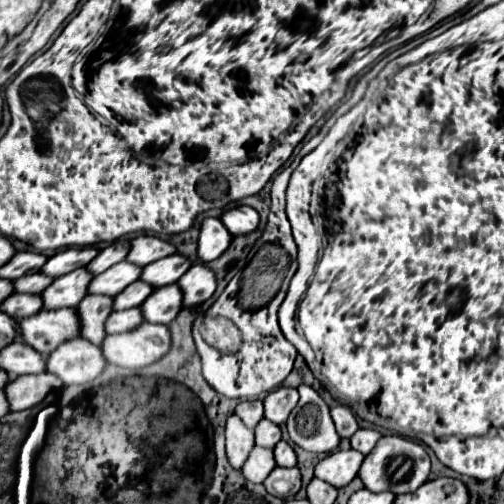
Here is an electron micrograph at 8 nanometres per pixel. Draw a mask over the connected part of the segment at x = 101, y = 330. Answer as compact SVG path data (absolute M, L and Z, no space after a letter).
M87 295L77 305L81 317L81 337L89 339L91 343L101 345L105 339L105 319L113 311L113 297L109 295Z

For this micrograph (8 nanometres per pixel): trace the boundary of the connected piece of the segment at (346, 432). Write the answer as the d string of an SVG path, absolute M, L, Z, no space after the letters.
M343 405L331 409L331 417L333 417L335 427L337 427L337 433L341 437L351 437L359 429L359 425L355 427L355 415L351 413L351 409L347 409Z

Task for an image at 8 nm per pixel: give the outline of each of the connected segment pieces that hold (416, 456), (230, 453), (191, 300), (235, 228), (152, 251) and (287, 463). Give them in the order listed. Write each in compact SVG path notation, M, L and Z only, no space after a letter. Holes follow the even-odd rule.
M385 435L379 439L375 449L365 457L359 477L369 491L393 491L395 495L413 493L429 477L429 455L425 447L419 445L417 441L411 441L401 435ZM395 475L397 475L397 481L395 481Z
M231 415L227 419L225 437L227 437L227 459L235 469L241 469L245 459L249 457L249 451L255 447L253 429L245 427L237 415Z
M195 263L177 281L177 285L183 291L183 307L197 307L215 293L217 279L215 273L205 263Z
M237 205L233 209L227 209L221 221L233 235L249 235L259 227L259 213L253 207Z
M141 235L131 241L131 251L127 255L127 261L135 263L139 267L145 267L145 265L149 265L161 257L173 255L173 253L175 253L175 247L169 241L163 241L153 235Z
M279 441L275 445L275 461L279 467L295 467L297 465L297 455L291 449L291 445L287 441Z

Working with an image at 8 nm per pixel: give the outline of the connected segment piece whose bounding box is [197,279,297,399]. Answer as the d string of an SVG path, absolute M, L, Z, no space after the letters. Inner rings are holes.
M289 279L285 281L287 285L281 283L281 287L277 287L277 295L269 299L265 307L255 311L245 311L239 307L237 327L243 331L243 347L237 353L233 353L233 357L219 357L219 353L213 353L213 347L209 343L197 341L197 351L203 359L203 377L217 393L237 399L257 399L259 395L279 387L285 381L285 377L291 373L297 351L281 335L281 329L277 325L277 309L285 299L289 287ZM259 319L263 321L259 323Z

